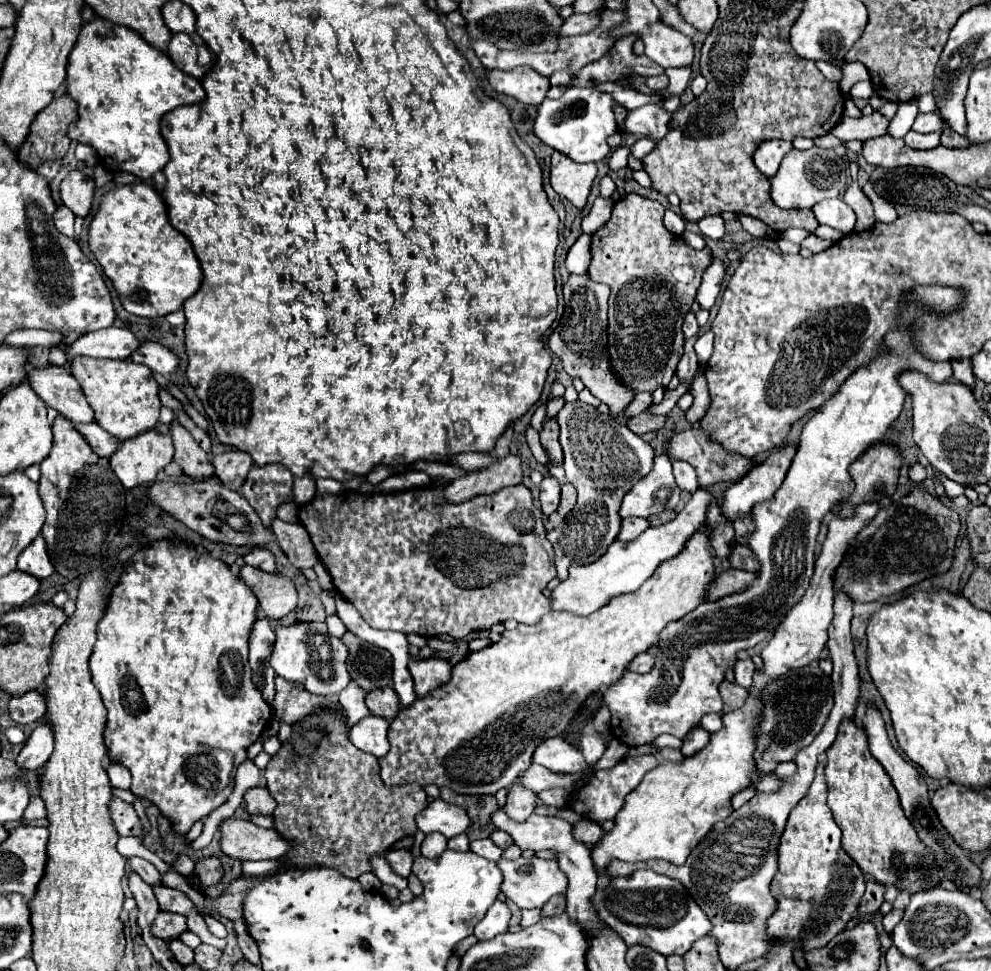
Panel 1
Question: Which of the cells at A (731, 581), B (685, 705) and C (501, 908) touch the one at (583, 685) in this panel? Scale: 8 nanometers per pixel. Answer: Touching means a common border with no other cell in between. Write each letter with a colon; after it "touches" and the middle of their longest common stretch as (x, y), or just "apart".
A: touches (709, 587)
B: touches (679, 619)
C: apart

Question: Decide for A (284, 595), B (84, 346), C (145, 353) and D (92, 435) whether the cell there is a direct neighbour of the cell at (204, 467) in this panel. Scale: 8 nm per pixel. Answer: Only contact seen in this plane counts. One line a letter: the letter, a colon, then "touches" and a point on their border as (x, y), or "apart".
A: apart
B: apart
C: apart
D: apart

